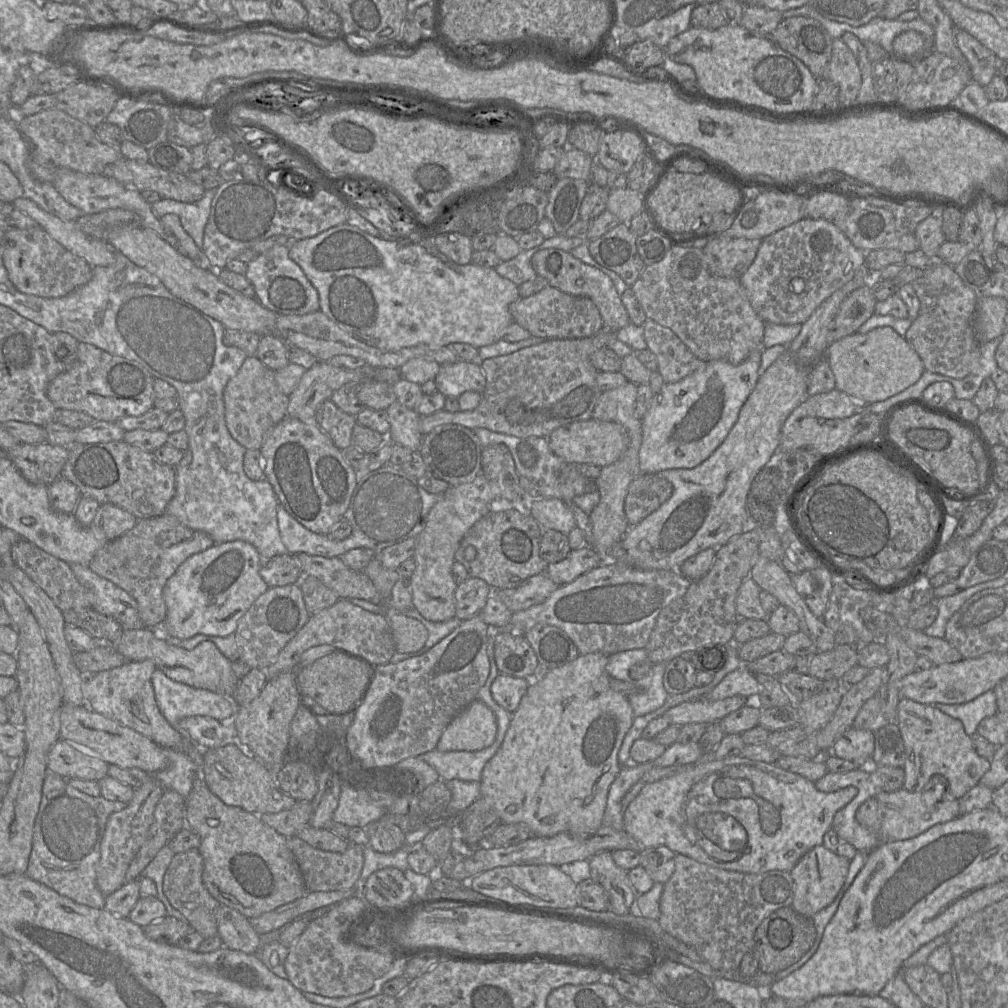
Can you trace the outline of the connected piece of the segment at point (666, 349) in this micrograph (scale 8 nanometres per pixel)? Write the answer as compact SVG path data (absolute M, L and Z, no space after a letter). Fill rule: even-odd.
M648 318L643 327L647 348L657 358L657 371L664 383L678 382L707 363L697 358L670 328Z

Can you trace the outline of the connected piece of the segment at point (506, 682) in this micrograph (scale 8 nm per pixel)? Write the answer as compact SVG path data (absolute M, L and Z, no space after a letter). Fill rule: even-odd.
M499 673L491 685L491 694L497 704L513 713L529 686L528 678L516 678Z

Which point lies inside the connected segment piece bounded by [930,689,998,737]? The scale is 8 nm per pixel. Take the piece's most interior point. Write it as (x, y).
(971, 713)

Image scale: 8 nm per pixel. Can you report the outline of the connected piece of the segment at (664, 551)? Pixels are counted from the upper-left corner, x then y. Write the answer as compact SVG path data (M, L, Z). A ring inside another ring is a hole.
M786 351L778 357L778 359L771 364L765 371L760 374L758 382L748 396L746 402L740 409L738 419L725 440L720 444L720 446L709 456L704 462L692 469L667 469L657 474L660 474L665 479L673 485L673 493L670 498L664 502L656 511L648 515L637 525L630 525L631 528L627 531L622 539L622 547L624 549L624 557L620 560L614 560L618 562L623 562L624 564L638 568L641 570L680 570L680 566L688 558L696 555L697 553L707 549L707 548L719 548L726 544L731 538L743 533L743 529L746 526L746 521L748 519L748 508L747 508L747 497L751 487L751 484L755 476L763 469L766 465L772 463L780 452L780 440L781 440L781 429L783 423L791 412L804 401L807 396L807 387L809 379L810 368L803 367L799 365L791 356L789 351Z

